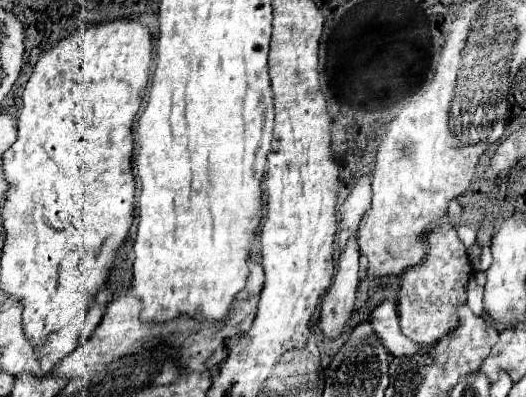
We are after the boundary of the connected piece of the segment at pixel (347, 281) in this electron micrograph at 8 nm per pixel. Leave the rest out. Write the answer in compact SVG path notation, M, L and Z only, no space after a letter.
M352 235L346 247L338 253L336 273L334 273L332 285L324 295L322 309L320 309L320 329L330 339L342 333L342 327L346 325L346 321L354 311L356 287L360 281L358 259L360 259L358 237Z

